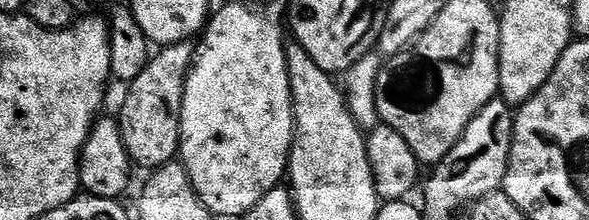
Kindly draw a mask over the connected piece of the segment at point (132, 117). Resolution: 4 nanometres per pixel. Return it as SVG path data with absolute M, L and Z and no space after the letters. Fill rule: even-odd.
M192 41L176 42L174 46L158 49L150 57L148 64L128 83L125 103L121 106L121 123L119 129L123 136L123 144L129 153L129 161L134 167L146 166L146 171L152 172L159 166L178 157L181 149L181 109L183 108L183 92L185 81L189 75L189 68L193 65L195 46Z

